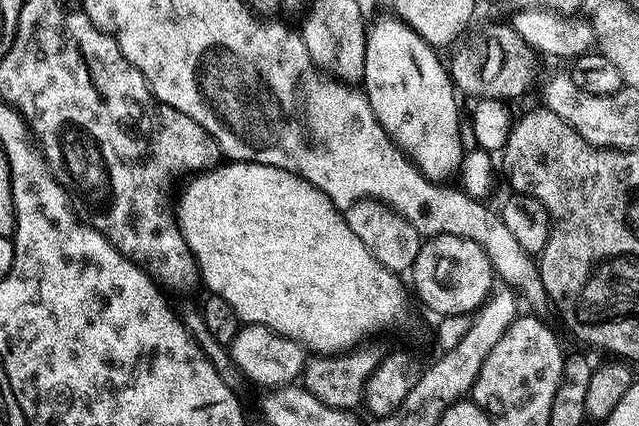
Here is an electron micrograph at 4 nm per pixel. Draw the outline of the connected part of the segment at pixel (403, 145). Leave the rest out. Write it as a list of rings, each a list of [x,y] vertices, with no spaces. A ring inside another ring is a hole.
[[[384,16],[381,22],[371,23],[366,40],[366,68],[362,79],[362,93],[368,98],[374,116],[392,142],[431,181],[447,183],[459,175],[464,163],[466,147],[460,139],[462,111],[456,103],[456,90],[452,87],[453,75],[449,67],[440,63],[437,51],[422,36],[413,32],[406,23],[395,16]]]

